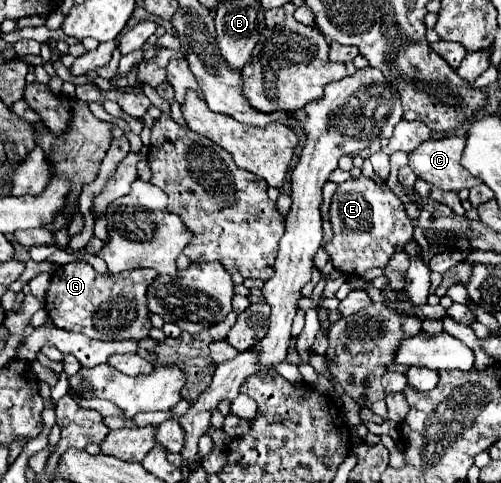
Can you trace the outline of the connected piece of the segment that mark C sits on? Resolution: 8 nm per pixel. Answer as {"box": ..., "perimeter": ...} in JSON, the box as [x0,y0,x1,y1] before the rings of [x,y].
{"box":[410,136,480,190],"perimeter":[[[448,136],[440,140],[426,140],[410,154],[410,168],[418,178],[424,178],[440,190],[462,190],[480,184],[480,178],[472,176],[460,166],[464,150],[464,138]]]}

